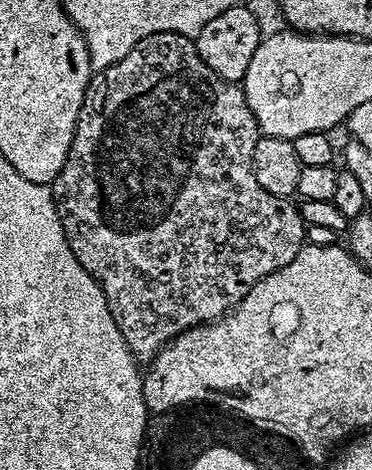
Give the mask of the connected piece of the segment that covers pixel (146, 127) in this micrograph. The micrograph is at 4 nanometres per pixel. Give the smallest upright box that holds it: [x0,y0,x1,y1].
[50,32,306,364]

